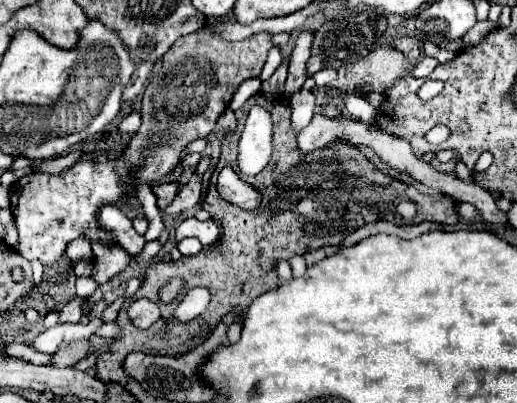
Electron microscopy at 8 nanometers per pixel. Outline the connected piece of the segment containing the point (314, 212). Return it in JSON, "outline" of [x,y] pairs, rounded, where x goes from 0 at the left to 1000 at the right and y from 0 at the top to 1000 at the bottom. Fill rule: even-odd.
{"outline":[[[495,233],[487,238],[476,253],[476,258],[455,278],[455,288],[460,300],[460,318],[453,333],[441,333],[433,347],[429,347],[429,382],[426,382],[426,397],[406,437],[406,462],[402,462],[402,481],[391,501],[391,516],[402,521],[410,531],[410,546],[418,546],[429,566],[426,566],[426,596],[418,600],[418,610],[402,610],[395,615],[391,625],[383,625],[379,635],[371,640],[348,640],[340,650],[294,650],[282,675],[279,675],[279,695],[275,695],[275,710],[267,715],[267,725],[255,734],[255,739],[244,739],[244,754],[248,749],[259,749],[263,739],[290,739],[294,749],[309,754],[306,744],[306,725],[309,715],[329,695],[329,690],[356,690],[360,695],[360,715],[356,725],[329,754],[329,759],[317,759],[309,754],[313,764],[313,789],[286,819],[271,819],[263,814],[244,769],[248,759],[236,759],[232,779],[228,779],[228,794],[224,804],[232,809],[232,834],[221,844],[221,854],[213,859],[213,868],[197,883],[190,883],[190,898],[186,898],[186,918],[190,918],[190,938],[197,948],[224,948],[224,928],[244,928],[232,903],[240,898],[240,888],[251,878],[251,873],[282,873],[282,878],[321,878],[321,883],[352,883],[360,878],[368,864],[391,854],[402,829],[422,809],[426,789],[433,789],[441,774],[453,774],[456,784],[472,784],[487,754],[487,744],[526,715],[534,715],[534,650],[542,645],[561,645],[565,635],[573,630],[592,630],[592,625],[603,625],[603,620],[615,620],[615,615],[627,615],[627,610],[654,610],[654,581],[669,586],[685,571],[692,571],[700,556],[708,551],[727,551],[727,546],[754,546],[762,556],[789,556],[789,496],[801,501],[801,536],[793,541],[797,556],[812,556],[812,551],[847,551],[847,556],[886,556],[886,531],[878,526],[878,511],[882,501],[855,486],[855,481],[812,481],[812,476],[789,476],[793,462],[785,462],[781,452],[774,447],[758,447],[758,442],[739,442],[739,427],[735,422],[723,422],[723,407],[716,397],[708,397],[708,387],[700,387],[692,377],[692,367],[673,367],[673,362],[662,362],[662,357],[646,357],[631,372],[615,372],[615,377],[600,377],[600,382],[584,382],[576,372],[576,357],[573,357],[573,333],[561,313],[561,263],[553,253],[538,253],[530,243],[518,243],[518,238],[507,238],[507,233]],[[491,258],[511,263],[522,283],[526,283],[526,303],[530,303],[530,328],[526,328],[526,392],[522,392],[522,407],[495,437],[472,437],[456,422],[456,392],[460,392],[460,347],[464,347],[464,333],[474,310],[474,298],[484,268]],[[433,412],[449,412],[456,422],[456,432],[487,457],[499,481],[507,486],[507,501],[499,516],[491,521],[468,521],[464,511],[453,511],[445,501],[437,501],[433,491],[426,491],[426,481],[418,476],[418,437],[422,437],[422,422],[433,417]],[[379,710],[395,710],[406,720],[410,730],[410,744],[398,764],[398,774],[391,784],[379,784],[371,799],[344,799],[344,794],[333,794],[333,769],[337,759],[352,744],[352,734],[368,720],[368,715],[379,715]],[[317,794],[329,794],[325,804],[325,829],[309,829],[313,819],[313,804]]]}

